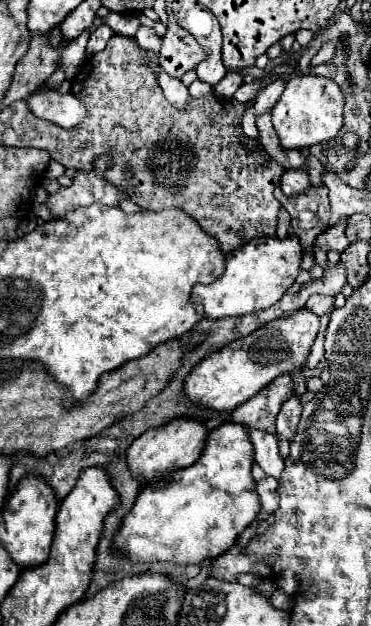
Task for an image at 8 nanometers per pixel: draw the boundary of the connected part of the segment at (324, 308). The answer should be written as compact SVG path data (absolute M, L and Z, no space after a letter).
M313 294L313 296L309 296L309 300L307 300L307 304L305 304L305 308L307 310L311 310L313 314L317 314L317 316L321 316L321 314L325 314L325 312L331 312L333 310L333 296L321 296L321 294Z

